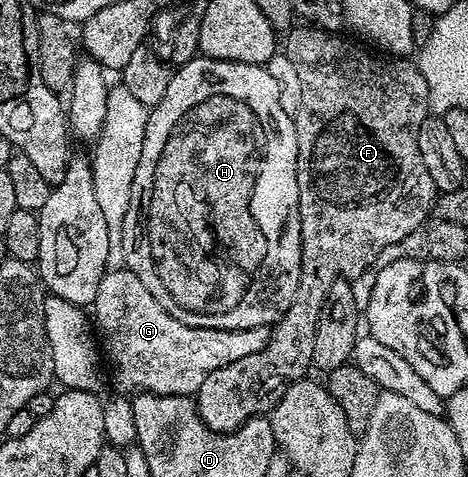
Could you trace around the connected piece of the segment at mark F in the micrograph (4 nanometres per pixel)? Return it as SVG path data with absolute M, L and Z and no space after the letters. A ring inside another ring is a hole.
M310 24L295 25L285 38L284 52L300 75L300 108L292 116L298 145L298 211L302 241L300 288L296 288L294 303L288 312L274 323L270 340L260 352L244 356L244 360L235 360L233 364L224 364L224 368L216 368L216 372L200 384L196 395L198 415L207 428L217 434L230 434L249 418L269 415L284 396L287 386L311 373L316 324L332 284L339 281L340 276L367 273L370 265L373 267L377 263L385 246L407 241L411 237L409 234L418 229L419 233L427 225L440 193L432 184L432 176L428 176L424 156L420 156L420 124L424 124L431 108L428 84L417 65L402 56L379 56L369 49L357 50L349 37Z

